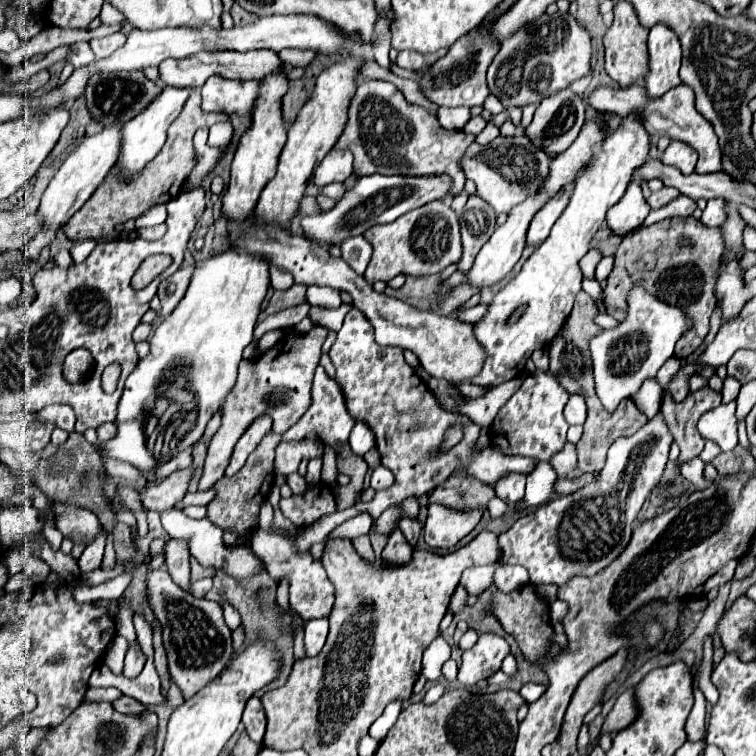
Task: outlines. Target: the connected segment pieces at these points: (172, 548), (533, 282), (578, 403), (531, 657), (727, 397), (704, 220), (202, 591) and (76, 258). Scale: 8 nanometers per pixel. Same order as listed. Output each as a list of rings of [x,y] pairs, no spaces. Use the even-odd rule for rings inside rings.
[[[171,538],[165,542],[163,546],[163,554],[165,554],[165,566],[167,572],[171,574],[171,578],[175,580],[175,584],[179,584],[181,588],[187,590],[189,586],[189,540],[177,540]]]
[[[641,112],[623,116],[619,128],[607,136],[597,156],[577,178],[571,204],[555,222],[549,238],[535,248],[519,274],[515,274],[507,286],[495,294],[485,316],[475,322],[475,338],[485,348],[487,358],[481,372],[471,378],[471,384],[485,388],[499,386],[501,382],[507,382],[525,370],[525,362],[531,358],[535,348],[539,350],[549,346],[553,336],[567,320],[575,294],[581,290],[583,274],[579,270],[579,260],[589,252],[593,234],[605,222],[607,210],[623,198],[633,172],[647,162],[651,144],[653,140],[643,126]],[[519,306],[525,306],[525,310],[513,324],[509,324],[511,314]]]
[[[571,396],[571,398],[569,398],[567,408],[565,408],[565,418],[567,418],[569,424],[579,424],[579,426],[585,424],[587,406],[585,406],[583,396]]]
[[[533,584],[519,586],[513,592],[497,590],[491,598],[491,614],[499,620],[503,630],[517,640],[523,656],[529,662],[535,662],[545,654],[545,650],[549,646],[549,638],[553,636],[553,630],[549,624],[549,602],[537,594]]]
[[[727,376],[725,382],[723,382],[723,404],[733,402],[737,398],[737,394],[739,394],[739,388],[741,388],[741,384],[735,378]]]
[[[709,200],[707,202],[707,208],[703,210],[703,216],[701,216],[701,224],[705,228],[715,228],[723,222],[723,204],[725,204],[725,200]]]
[[[203,578],[203,580],[197,580],[197,582],[191,582],[191,586],[189,586],[189,594],[193,594],[193,596],[197,596],[197,598],[203,598],[207,592],[209,592],[209,588],[211,588],[211,584],[213,584],[213,580],[211,578]]]
[[[85,240],[85,242],[77,242],[77,244],[73,244],[73,248],[69,250],[73,262],[83,262],[85,256],[95,248],[95,244],[97,244],[95,240]]]

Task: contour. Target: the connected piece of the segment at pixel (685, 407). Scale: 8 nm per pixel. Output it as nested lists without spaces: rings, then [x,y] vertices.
[[[709,386],[699,392],[691,392],[687,400],[683,400],[683,404],[671,404],[667,396],[663,398],[661,404],[663,418],[667,420],[667,426],[671,428],[671,434],[675,436],[675,442],[681,448],[679,464],[683,460],[699,456],[699,452],[703,450],[703,442],[699,440],[697,422],[705,412],[717,408],[719,404],[721,404],[721,394],[713,392]]]

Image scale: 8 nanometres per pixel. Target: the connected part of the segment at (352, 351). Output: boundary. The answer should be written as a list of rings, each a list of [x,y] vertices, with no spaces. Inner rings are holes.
[[[355,306],[345,316],[343,328],[337,332],[337,340],[329,352],[329,358],[337,370],[337,382],[345,390],[345,400],[347,400],[347,408],[349,408],[351,416],[365,422],[375,432],[377,450],[381,452],[381,464],[393,472],[395,482],[387,490],[377,490],[371,502],[357,502],[353,508],[347,508],[343,512],[325,514],[321,520],[317,520],[309,528],[305,528],[299,536],[295,536],[295,538],[285,536],[301,552],[309,550],[311,544],[315,544],[315,542],[325,542],[325,536],[335,526],[343,524],[345,520],[349,520],[353,516],[367,512],[375,520],[391,504],[397,504],[399,500],[403,500],[403,496],[421,496],[421,494],[431,492],[443,480],[447,480],[447,476],[451,476],[451,472],[457,466],[465,466],[467,472],[471,472],[471,476],[475,476],[491,486],[497,484],[507,474],[517,472],[517,474],[527,476],[535,470],[539,460],[521,458],[521,456],[499,456],[497,448],[491,448],[491,446],[487,446],[483,452],[475,454],[471,444],[475,444],[475,440],[479,436],[479,426],[473,424],[467,416],[445,412],[437,404],[433,392],[423,384],[423,380],[415,374],[415,370],[405,362],[401,348],[391,348],[391,346],[383,348],[383,346],[375,344],[371,322]],[[457,422],[461,422],[465,426],[463,440],[451,452],[441,454],[441,456],[433,456],[441,448],[443,432],[451,424],[457,424]]]

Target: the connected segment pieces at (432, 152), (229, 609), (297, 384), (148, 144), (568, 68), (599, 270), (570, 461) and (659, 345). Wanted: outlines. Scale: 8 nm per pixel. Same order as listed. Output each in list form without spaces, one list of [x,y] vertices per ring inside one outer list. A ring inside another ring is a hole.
[[[367,80],[357,88],[357,94],[349,106],[349,122],[337,140],[335,148],[349,148],[355,156],[353,174],[357,178],[383,174],[383,176],[449,176],[451,188],[449,198],[463,192],[465,176],[459,172],[459,156],[467,150],[467,144],[475,140],[467,132],[447,132],[439,128],[435,114],[419,104],[411,104],[403,94],[389,82]]]
[[[225,602],[222,605],[223,614],[225,614],[225,622],[227,622],[227,626],[229,626],[229,630],[235,630],[235,628],[239,628],[239,624],[241,624],[241,616],[239,616],[239,612],[231,606],[228,602]]]
[[[313,328],[311,332],[303,336],[285,336],[285,340],[271,348],[269,352],[261,354],[253,364],[247,360],[241,360],[239,364],[239,376],[237,384],[229,392],[229,396],[223,402],[223,422],[215,436],[211,438],[205,466],[203,466],[203,476],[199,480],[197,490],[209,490],[215,486],[215,482],[223,476],[229,458],[231,458],[231,448],[239,440],[239,436],[247,430],[247,426],[261,414],[269,412],[273,418],[273,430],[283,434],[287,428],[291,428],[311,406],[311,384],[313,384],[313,374],[321,358],[321,346],[327,338],[325,328]]]
[[[165,86],[161,90],[161,94],[141,114],[137,114],[135,118],[131,118],[123,126],[123,152],[119,156],[119,164],[113,168],[113,172],[121,174],[123,178],[131,178],[139,170],[145,168],[145,164],[165,144],[165,132],[167,132],[169,124],[177,118],[177,114],[181,112],[181,108],[183,108],[183,104],[185,104],[185,100],[189,98],[191,92],[193,92],[193,88],[171,88],[171,86]]]
[[[555,12],[553,16],[539,16],[501,42],[501,50],[487,72],[489,90],[505,108],[539,104],[549,92],[559,92],[591,72],[591,50],[587,30],[571,14]]]
[[[605,256],[605,258],[601,258],[601,262],[599,262],[597,268],[595,268],[595,278],[597,278],[599,282],[605,280],[605,278],[609,276],[611,268],[613,268],[613,256]]]
[[[567,442],[567,448],[559,452],[559,456],[551,458],[551,464],[557,474],[569,474],[577,466],[577,456],[575,456],[575,446]]]
[[[635,286],[627,294],[627,316],[615,328],[603,330],[589,342],[595,392],[607,412],[613,412],[623,398],[633,396],[645,378],[655,378],[657,370],[673,356],[677,340],[691,328],[691,318],[677,306],[669,306],[659,298]]]

